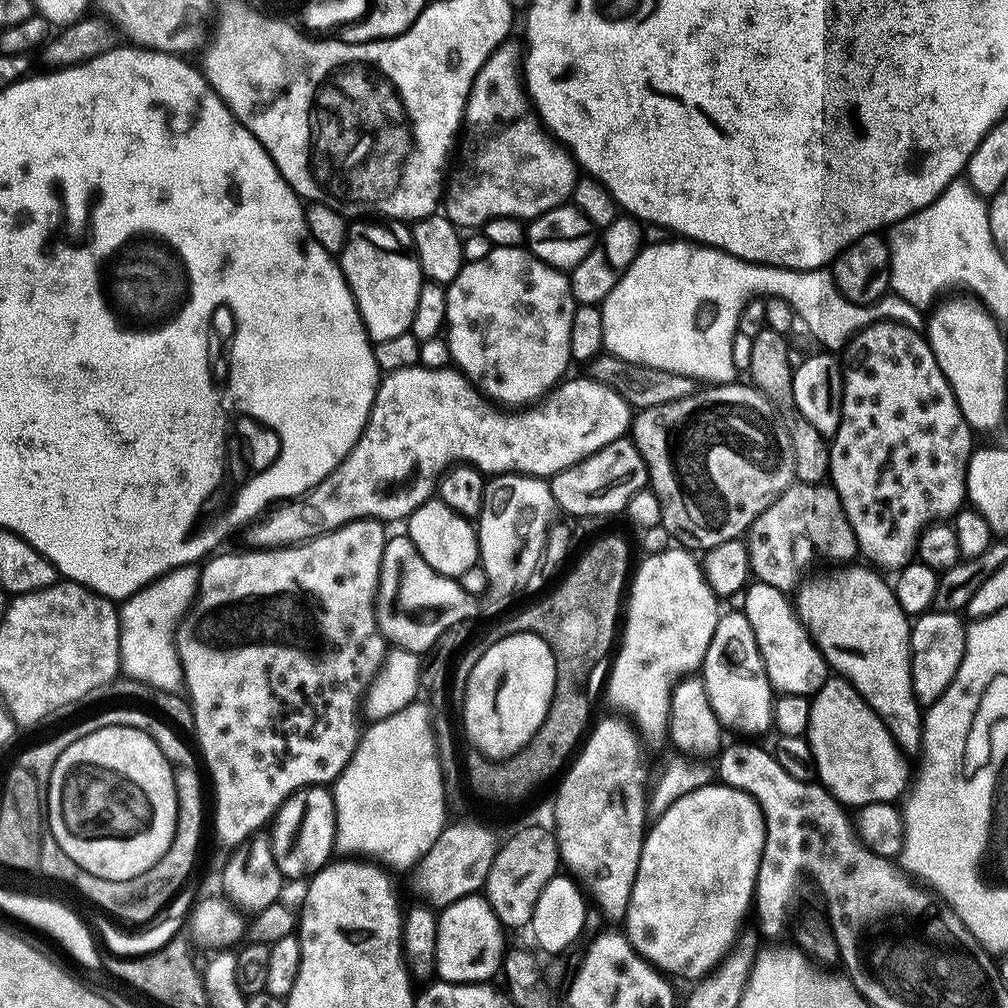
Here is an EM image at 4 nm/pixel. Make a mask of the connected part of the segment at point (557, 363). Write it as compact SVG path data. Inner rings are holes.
M524 246L492 247L486 258L465 263L464 269L447 285L446 291L448 297L444 322L451 363L487 397L508 406L522 406L546 396L549 390L565 379L564 371L568 364L573 363L570 322L574 322L577 302L572 296L572 281L561 269L542 262Z

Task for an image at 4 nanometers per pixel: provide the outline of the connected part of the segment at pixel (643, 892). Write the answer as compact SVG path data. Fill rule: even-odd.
M711 782L678 798L665 813L662 813L654 823L647 829L642 846L642 854L638 862L638 874L634 878L634 890L630 894L630 906L628 915L622 921L623 931L628 941L632 943L632 949L644 960L648 961L653 968L667 974L669 977L681 976L687 982L695 982L708 975L729 952L735 944L737 936L745 927L744 915L750 912L754 904L754 893L756 891L756 875L764 849L764 815L756 805L756 799L737 788L731 788L728 784Z

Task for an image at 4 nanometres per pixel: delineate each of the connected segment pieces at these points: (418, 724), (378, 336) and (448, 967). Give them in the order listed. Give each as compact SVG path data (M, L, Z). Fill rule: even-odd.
M413 702L411 704L406 705L406 707L402 710L398 710L397 713L390 714L389 717L382 718L381 720L373 720L371 723L367 725L363 729L362 735L359 740L356 742L356 749L354 750L354 754L350 758L350 762L347 766L342 770L342 774L334 781L334 799L336 802L336 842L334 845L335 851L337 853L345 852L343 854L348 858L367 858L372 862L379 862L385 869L393 870L392 868L408 868L411 869L413 866L419 864L420 859L428 853L430 850L430 846L434 846L434 842L437 838L442 834L442 830L446 827L446 811L444 805L444 792L443 792L443 778L442 778L442 770L439 766L439 754L436 752L436 735L433 732L433 721L430 719L430 708L427 703L422 702Z
M356 222L348 229L338 263L356 299L369 340L376 344L410 331L422 283L420 263L412 246L412 230L404 222Z
M473 894L458 898L439 913L436 922L434 972L446 984L483 984L501 971L506 945L505 929L494 914L487 896Z

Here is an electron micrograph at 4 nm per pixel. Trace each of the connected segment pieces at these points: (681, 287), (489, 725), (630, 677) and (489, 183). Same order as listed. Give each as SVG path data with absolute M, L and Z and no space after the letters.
M668 238L665 244L652 244L641 247L640 253L634 258L634 262L623 272L620 276L618 286L614 286L614 290L610 290L610 294L604 300L604 303L599 305L600 313L602 314L602 326L604 327L604 346L611 355L622 358L626 362L634 362L642 366L654 366L658 370L670 370L674 374L682 374L689 376L692 380L697 382L706 381L709 385L731 385L733 383L734 369L732 366L732 359L730 358L730 346L732 339L735 338L740 326L740 315L742 310L750 301L757 298L767 298L769 296L777 296L786 302L790 302L790 306L796 312L796 319L801 325L812 331L812 336L821 344L821 349L836 350L832 348L843 349L848 341L852 339L853 335L861 332L863 328L868 327L869 324L875 324L882 320L894 320L900 324L909 326L919 325L919 320L922 312L921 309L915 308L910 302L901 300L895 294L885 295L883 298L876 301L875 304L863 305L852 304L845 296L838 290L838 286L834 282L831 271L824 268L811 268L810 270L794 270L793 268L779 268L778 266L770 266L769 264L755 264L754 262L746 262L742 258L738 258L729 252L723 252L721 248L710 248L706 244L697 244L691 240L683 238Z
M515 632L487 645L464 684L464 732L471 747L493 762L507 760L534 738L550 710L556 685L556 659L538 634Z
M669 546L664 552L645 555L645 560L637 568L635 565L630 591L626 596L622 635L614 652L616 661L608 676L609 702L617 708L617 713L630 718L636 732L652 744L660 744L663 740L665 743L668 736L668 715L672 709L672 691L681 680L701 671L707 647L710 646L722 613L721 601L710 590L701 561L692 556L695 555L685 547Z
M505 42L492 51L482 70L478 70L464 107L458 155L442 196L443 215L461 230L476 230L488 220L503 216L531 221L546 210L565 203L576 188L578 165L571 152L544 127L539 115L530 107L530 97L522 79L522 48L512 43Z

